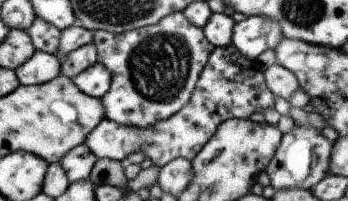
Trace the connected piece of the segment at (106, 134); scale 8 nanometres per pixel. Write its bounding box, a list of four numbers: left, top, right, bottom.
[84,44,274,168]

